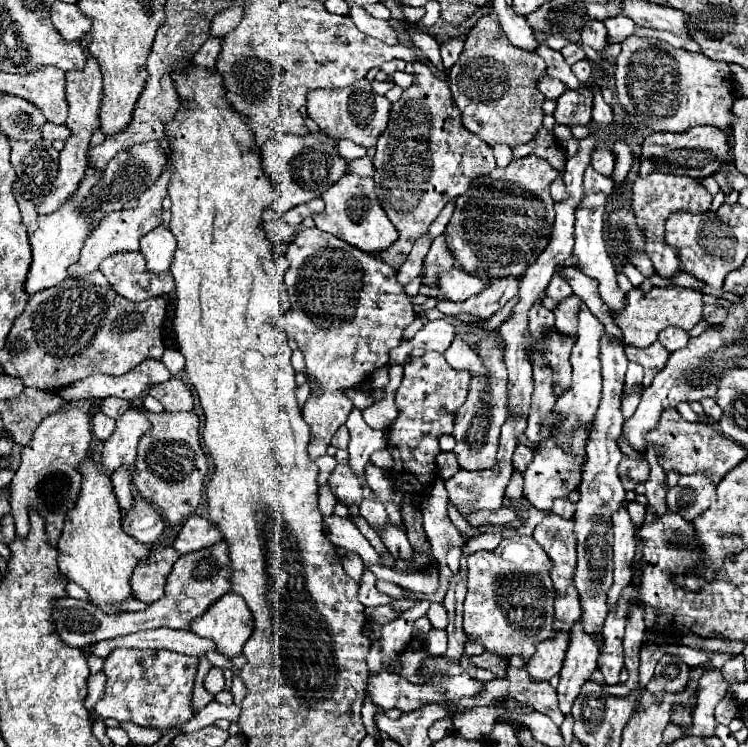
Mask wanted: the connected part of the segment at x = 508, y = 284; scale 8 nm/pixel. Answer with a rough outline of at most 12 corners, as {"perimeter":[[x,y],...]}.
{"perimeter":[[521,277],[493,279],[463,303],[439,301],[445,315],[489,319],[517,295]]}

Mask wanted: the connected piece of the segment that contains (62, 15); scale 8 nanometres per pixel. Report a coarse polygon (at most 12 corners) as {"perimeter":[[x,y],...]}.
{"perimeter":[[55,1],[51,21],[61,37],[79,43],[89,31],[77,5]]}

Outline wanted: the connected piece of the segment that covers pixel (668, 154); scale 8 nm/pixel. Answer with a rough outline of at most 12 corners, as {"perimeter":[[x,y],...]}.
{"perimeter":[[711,125],[653,133],[641,175],[657,169],[703,179],[731,157]]}

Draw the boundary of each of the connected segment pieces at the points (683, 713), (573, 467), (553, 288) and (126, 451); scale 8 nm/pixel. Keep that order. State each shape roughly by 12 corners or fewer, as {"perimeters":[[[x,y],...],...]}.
{"perimeters":[[[673,707],[671,723],[689,729],[691,723],[691,707]],[[553,437],[535,449],[523,495],[551,513],[579,487],[585,459],[565,455]],[[559,271],[553,275],[547,295],[561,301],[573,293],[569,283],[563,281]],[[127,409],[103,443],[103,467],[135,463],[151,421]]]}

